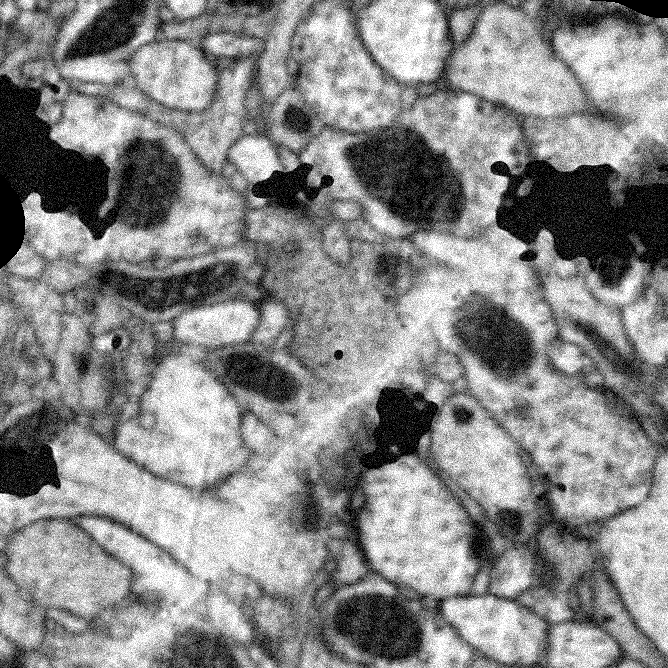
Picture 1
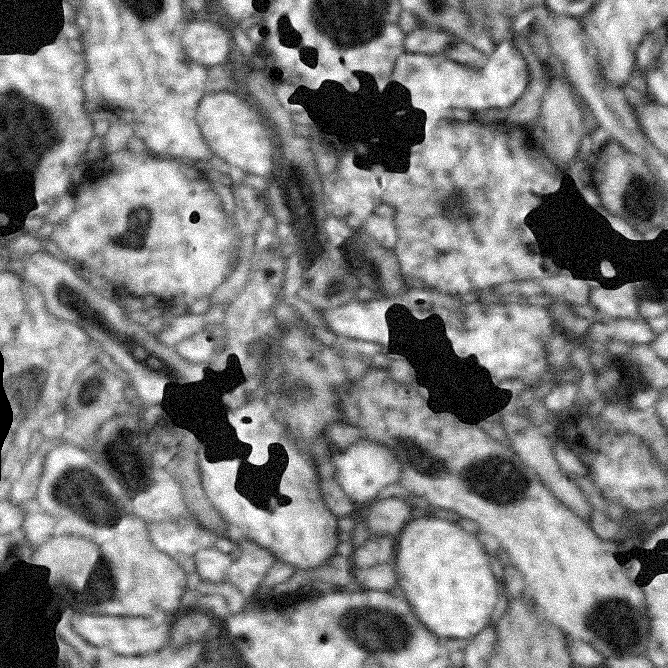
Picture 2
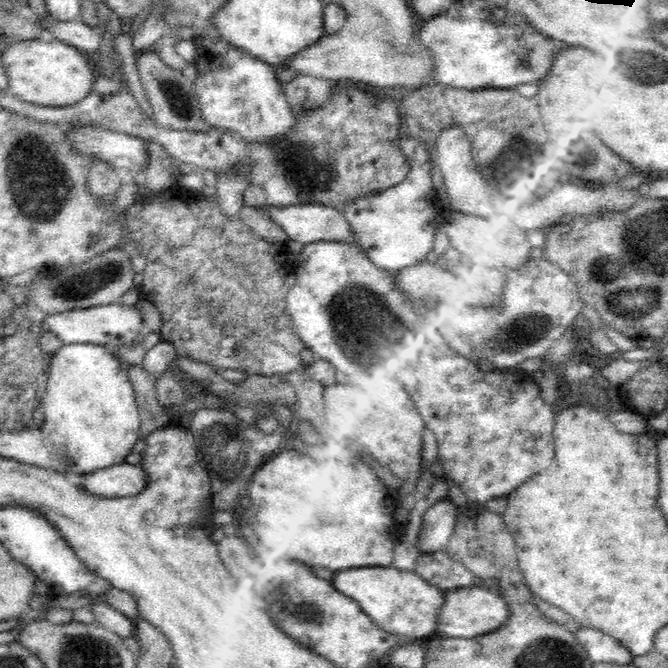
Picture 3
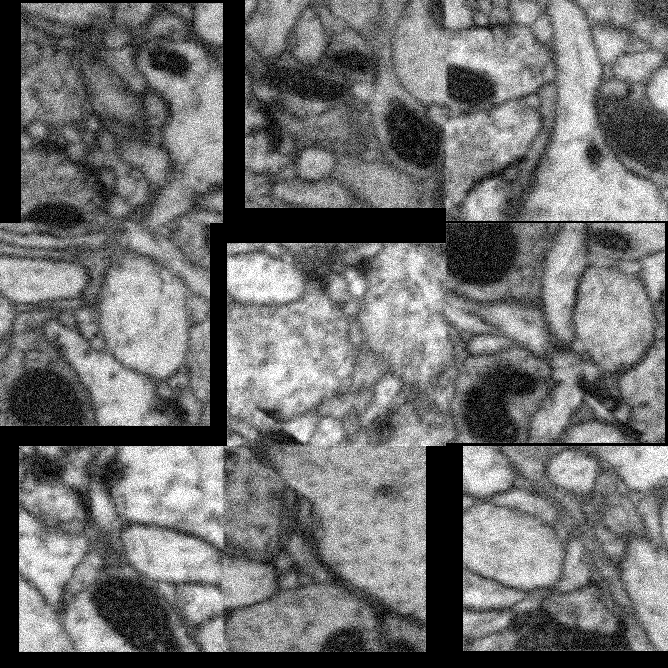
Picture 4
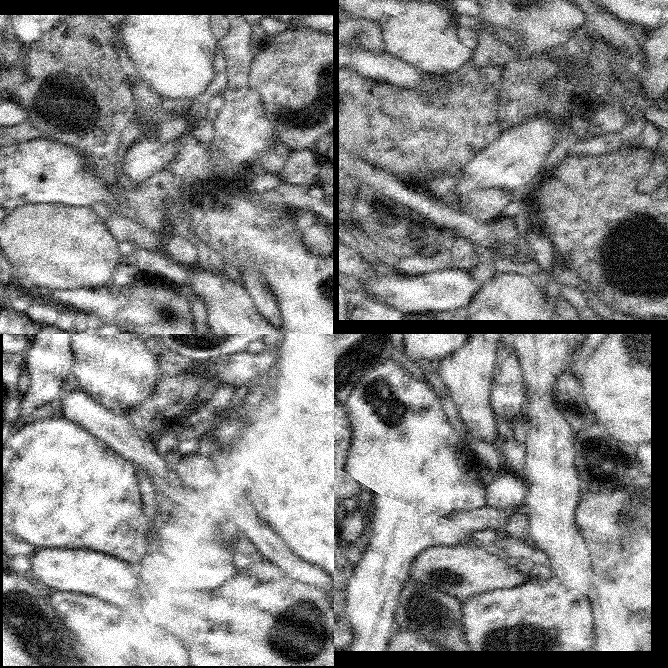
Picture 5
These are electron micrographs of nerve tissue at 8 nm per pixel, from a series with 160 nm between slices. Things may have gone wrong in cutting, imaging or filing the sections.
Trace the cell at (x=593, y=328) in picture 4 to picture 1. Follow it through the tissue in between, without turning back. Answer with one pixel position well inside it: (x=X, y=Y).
(x=467, y=443)

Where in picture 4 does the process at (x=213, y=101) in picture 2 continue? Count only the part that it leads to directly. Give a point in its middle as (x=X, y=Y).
(x=251, y=278)

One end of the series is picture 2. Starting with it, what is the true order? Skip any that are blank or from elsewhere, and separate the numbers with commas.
2, 1, 3, 5, 4

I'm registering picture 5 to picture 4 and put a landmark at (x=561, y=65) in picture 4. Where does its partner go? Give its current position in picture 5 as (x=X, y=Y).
(x=588, y=626)

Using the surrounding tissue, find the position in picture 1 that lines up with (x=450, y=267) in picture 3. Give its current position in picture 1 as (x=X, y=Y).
(x=564, y=271)

